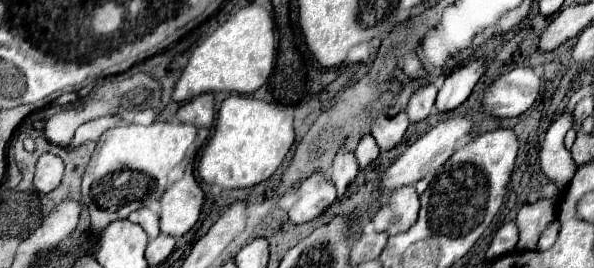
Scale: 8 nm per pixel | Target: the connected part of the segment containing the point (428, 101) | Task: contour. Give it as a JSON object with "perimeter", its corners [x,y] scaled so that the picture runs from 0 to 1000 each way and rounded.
{"perimeter":[[[729,310],[705,325],[705,332],[692,354],[689,392],[685,392],[685,429],[689,429],[689,444],[692,444],[695,459],[715,444],[715,437],[726,422],[726,407],[729,407],[729,392],[732,392],[732,354],[736,354],[736,325],[732,325]]]}

